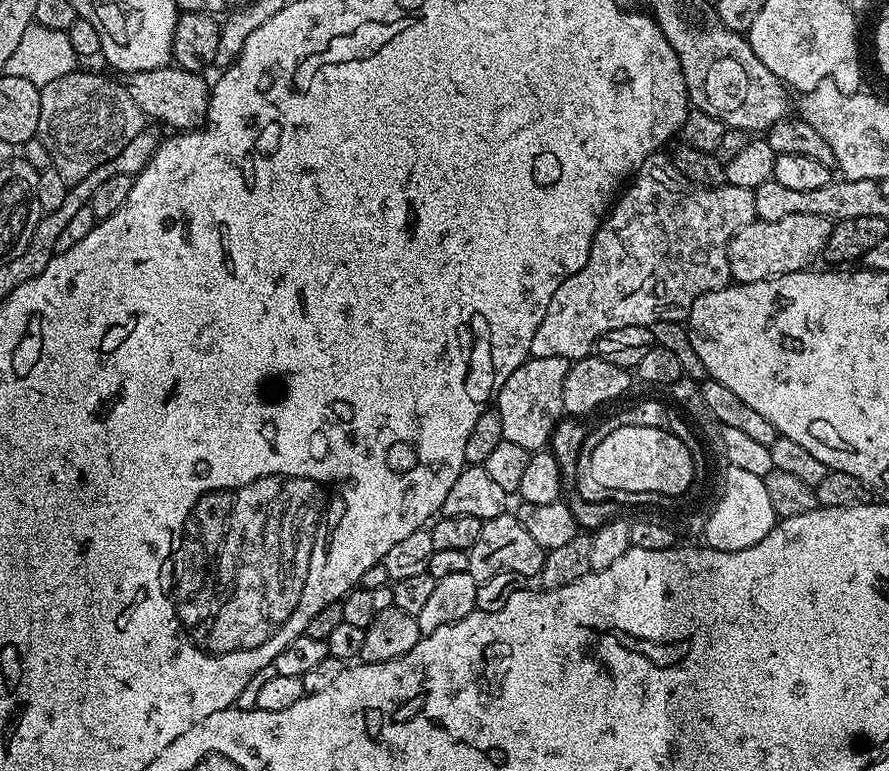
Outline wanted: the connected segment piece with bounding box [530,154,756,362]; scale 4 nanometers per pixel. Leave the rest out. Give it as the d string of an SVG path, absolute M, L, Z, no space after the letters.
M667 155L648 156L598 226L586 266L578 274L570 274L554 290L542 323L534 330L531 355L566 358L569 362L581 360L595 349L597 338L606 334L606 330L618 330L618 326L650 326L663 320L687 321L688 311L699 296L728 287L732 280L728 261L730 238L755 219L753 189L726 183L717 188L699 188L672 165Z

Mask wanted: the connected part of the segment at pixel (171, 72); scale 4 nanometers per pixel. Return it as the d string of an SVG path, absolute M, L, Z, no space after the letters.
M165 66L154 70L142 70L141 72L130 72L126 76L126 87L130 98L138 106L138 110L145 117L152 120L161 120L164 124L169 124L172 130L195 130L208 118L208 98L210 95L209 81L204 81L205 77L199 72L188 72L185 68L175 66Z

